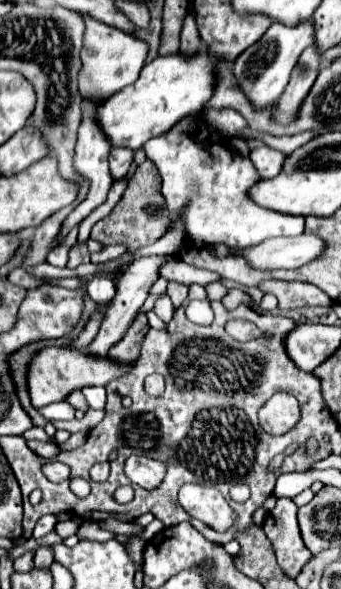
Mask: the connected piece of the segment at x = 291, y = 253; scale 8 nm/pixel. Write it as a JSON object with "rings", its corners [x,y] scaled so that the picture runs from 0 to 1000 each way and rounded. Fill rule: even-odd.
{"rings":[[[877,399],[877,402],[812,402],[783,406],[765,416],[713,423],[707,433],[736,447],[748,457],[877,457],[918,440],[935,440],[953,426],[953,409],[918,399]]]}

